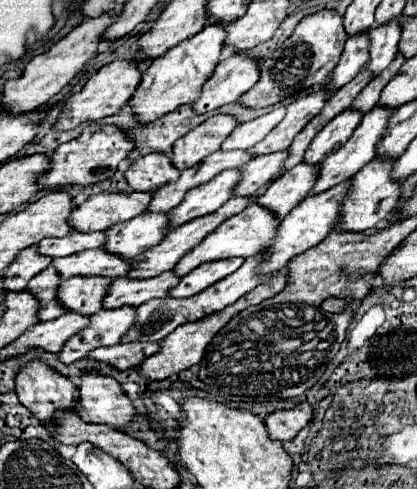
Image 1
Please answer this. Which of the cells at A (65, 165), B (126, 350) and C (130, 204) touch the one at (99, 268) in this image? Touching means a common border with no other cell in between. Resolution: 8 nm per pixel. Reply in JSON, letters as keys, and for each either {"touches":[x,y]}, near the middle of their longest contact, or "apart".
{"A":"apart","B":"apart","C":"apart"}

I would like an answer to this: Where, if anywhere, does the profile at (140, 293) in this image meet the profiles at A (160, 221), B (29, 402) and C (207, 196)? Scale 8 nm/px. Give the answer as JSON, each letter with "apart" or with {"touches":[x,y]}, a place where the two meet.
{"A":"apart","B":"apart","C":"apart"}

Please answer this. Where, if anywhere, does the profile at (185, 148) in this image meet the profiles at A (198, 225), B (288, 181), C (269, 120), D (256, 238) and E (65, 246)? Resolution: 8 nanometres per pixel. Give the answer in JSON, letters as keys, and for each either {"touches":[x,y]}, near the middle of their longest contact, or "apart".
{"A":"apart","B":"apart","C":{"touches":[227,136]},"D":"apart","E":"apart"}

